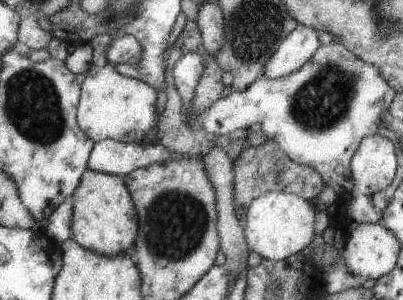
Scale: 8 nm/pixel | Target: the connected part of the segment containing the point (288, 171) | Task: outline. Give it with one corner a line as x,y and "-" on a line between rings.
269,138
261,144
245,146
237,158
232,160
232,173
234,212
240,221
245,216
252,200
266,192
285,189
305,200
311,200
324,186
323,177
316,169
292,161
279,145

